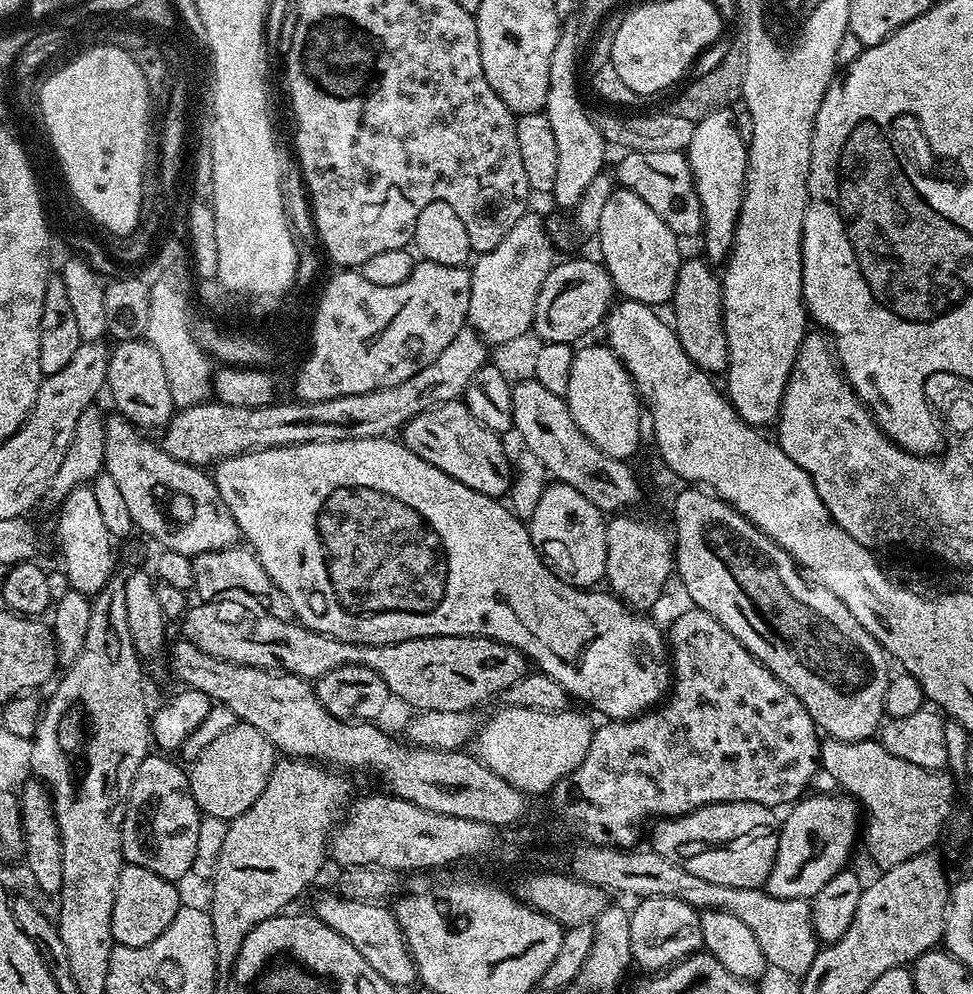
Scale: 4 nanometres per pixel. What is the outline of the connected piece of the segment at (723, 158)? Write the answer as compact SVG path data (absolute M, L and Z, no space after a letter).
M731 111L710 114L695 121L695 126L694 138L690 138L686 155L703 216L703 255L715 262L722 258L724 260L733 251L737 239L737 224L748 178L748 144L738 134Z

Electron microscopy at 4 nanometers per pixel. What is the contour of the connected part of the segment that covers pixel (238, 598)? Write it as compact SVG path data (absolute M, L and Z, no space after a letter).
M221 546L211 552L202 552L192 557L192 569L196 579L194 592L200 595L199 599L204 602L237 604L248 612L269 612L276 620L291 621L292 608L278 590L278 586L274 586L266 570L262 570L255 555L247 547L238 547L240 546Z

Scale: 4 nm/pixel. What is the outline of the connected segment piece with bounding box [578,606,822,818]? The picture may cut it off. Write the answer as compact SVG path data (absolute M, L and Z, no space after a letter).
M688 606L688 609L673 622L668 636L666 632L666 640L672 643L672 668L676 671L676 681L672 684L672 697L665 702L664 709L660 712L661 718L668 724L635 724L636 720L632 718L616 718L611 722L604 722L601 728L599 725L592 733L590 748L584 758L588 764L584 761L580 763L584 767L584 772L578 772L580 784L584 784L584 780L592 780L592 776L600 776L600 764L604 764L600 756L616 756L612 764L620 764L620 768L612 768L612 776L616 776L616 784L620 784L620 796L624 796L624 800L640 800L640 808L644 808L644 812L651 812L654 818L686 816L690 812L697 812L698 809L706 807L707 804L746 802L765 806L777 806L776 804L788 806L799 801L805 795L804 787L815 778L816 768L818 772L822 764L820 759L822 736L799 695L789 685L783 684L753 652L748 652L746 646L738 642L738 638L730 630L724 628L715 617L701 608Z

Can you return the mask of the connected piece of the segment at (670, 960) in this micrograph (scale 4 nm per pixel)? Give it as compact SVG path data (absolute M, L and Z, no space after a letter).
M645 896L630 912L630 946L635 967L645 968L648 974L660 974L673 965L701 951L704 939L700 912L678 898Z

